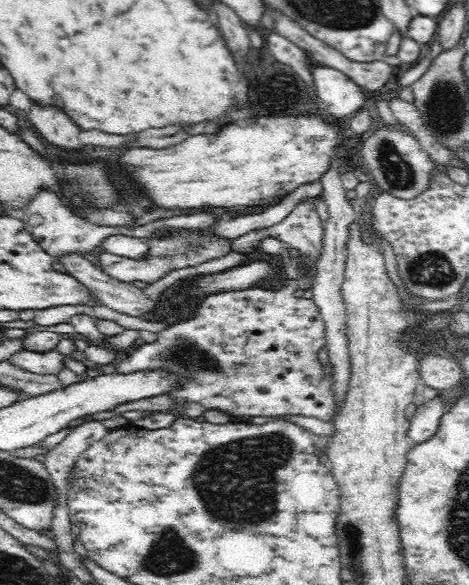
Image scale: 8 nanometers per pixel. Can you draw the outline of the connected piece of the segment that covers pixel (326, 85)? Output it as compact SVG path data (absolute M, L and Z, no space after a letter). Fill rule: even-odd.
M318 64L312 68L312 76L316 94L330 114L350 116L363 108L367 93L340 70Z

